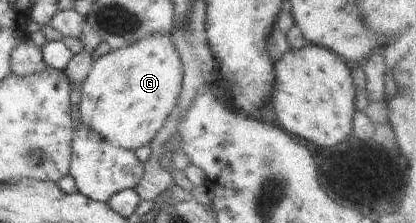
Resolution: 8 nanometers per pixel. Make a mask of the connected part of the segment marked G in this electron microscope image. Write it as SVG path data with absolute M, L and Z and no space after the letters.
M170 34L150 35L146 39L137 40L130 46L111 50L93 61L88 77L82 83L82 99L78 105L78 115L80 115L78 119L82 125L96 131L108 143L130 152L154 141L158 131L164 127L168 115L176 107L180 87L184 81L184 65L182 65L178 49L174 47L170 39Z

